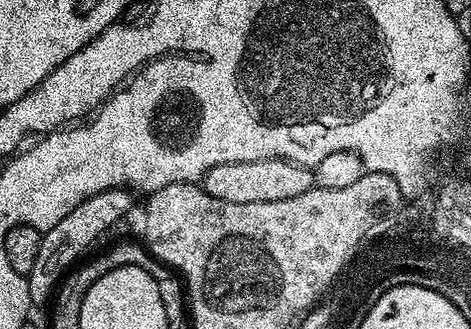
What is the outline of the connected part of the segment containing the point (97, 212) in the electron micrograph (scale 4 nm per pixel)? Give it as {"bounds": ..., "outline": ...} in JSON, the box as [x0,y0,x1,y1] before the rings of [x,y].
{"bounds":[26,188,134,305],"outline":[[[111,188],[102,194],[94,194],[90,198],[86,198],[86,202],[74,206],[74,210],[70,210],[70,214],[66,214],[66,218],[62,218],[62,222],[50,226],[50,230],[46,230],[41,235],[38,259],[34,262],[34,270],[30,270],[30,274],[26,277],[33,305],[47,305],[51,301],[60,281],[85,255],[83,252],[103,232],[110,231],[131,210],[132,199],[134,199],[133,193],[127,188]]]}

